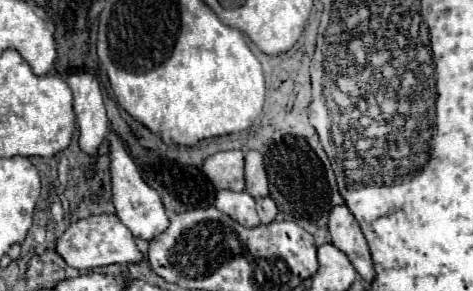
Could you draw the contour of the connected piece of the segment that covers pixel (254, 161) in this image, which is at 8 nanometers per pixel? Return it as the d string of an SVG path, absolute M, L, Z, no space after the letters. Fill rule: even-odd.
M258 151L246 153L246 191L254 199L262 199L262 197L270 195L268 177L264 171L264 159Z

